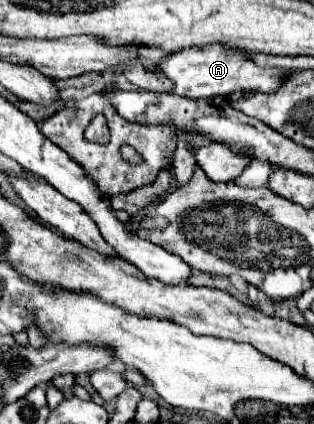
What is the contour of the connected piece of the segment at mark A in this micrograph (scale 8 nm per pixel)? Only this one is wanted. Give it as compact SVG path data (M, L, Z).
M210 44L202 48L190 48L180 50L172 54L170 58L162 60L160 66L164 76L168 76L174 82L172 94L184 96L184 98L212 98L212 96L230 96L234 90L246 90L246 92L268 92L272 94L278 88L278 82L288 74L286 70L276 68L262 68L254 62L254 58L248 52L234 50L222 44Z

